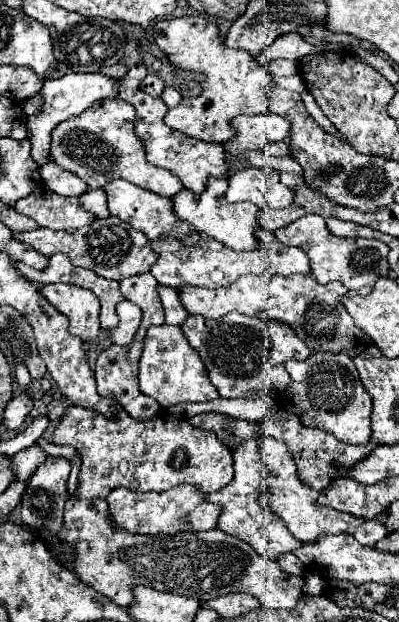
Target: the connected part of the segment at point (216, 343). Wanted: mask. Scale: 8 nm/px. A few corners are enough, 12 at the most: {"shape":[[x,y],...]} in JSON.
{"shape":[[238,312],[180,328],[222,398],[284,392],[308,346]]}

